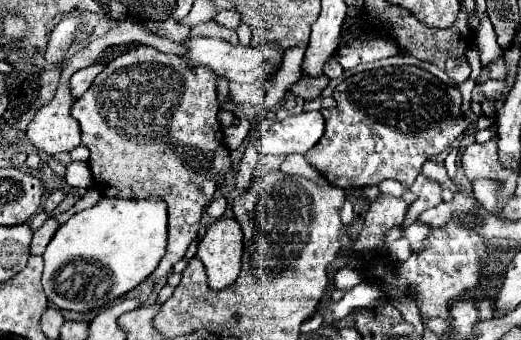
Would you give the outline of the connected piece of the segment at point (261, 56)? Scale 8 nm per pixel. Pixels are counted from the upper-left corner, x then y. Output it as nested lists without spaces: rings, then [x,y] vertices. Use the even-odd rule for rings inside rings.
[[[191,36],[185,42],[179,42],[179,46],[185,48],[183,54],[179,54],[179,58],[183,58],[187,64],[191,66],[205,66],[209,70],[215,70],[215,74],[221,74],[229,80],[235,80],[239,84],[243,82],[255,82],[259,78],[267,78],[269,74],[273,74],[279,66],[281,66],[281,52],[271,46],[271,44],[263,44],[259,48],[251,48],[251,46],[231,46],[225,40],[217,40],[217,38],[203,38],[203,36]]]

